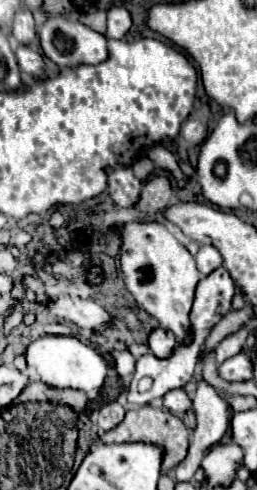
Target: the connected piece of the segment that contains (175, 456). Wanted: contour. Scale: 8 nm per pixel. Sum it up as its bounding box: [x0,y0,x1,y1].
[101,405,189,473]

